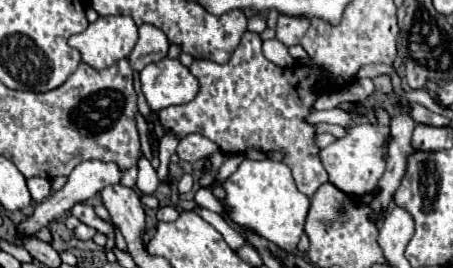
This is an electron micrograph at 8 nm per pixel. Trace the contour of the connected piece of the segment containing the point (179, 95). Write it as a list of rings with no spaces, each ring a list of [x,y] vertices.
[[[165,57],[141,71],[141,91],[153,111],[191,101],[197,87],[197,79],[177,59]]]

